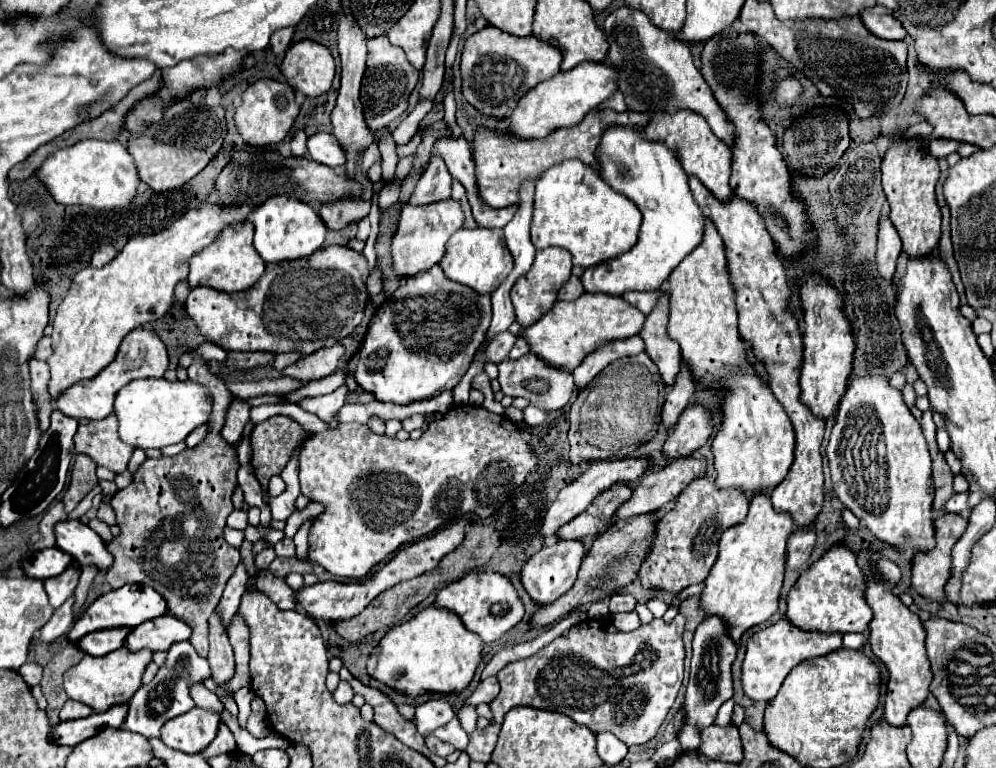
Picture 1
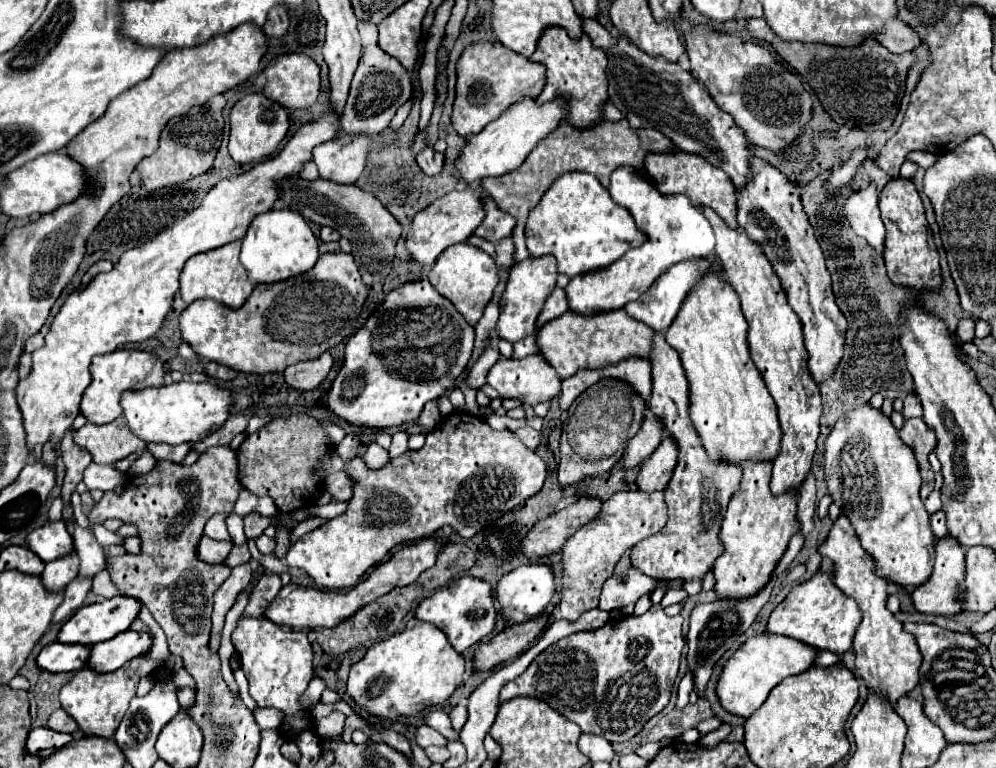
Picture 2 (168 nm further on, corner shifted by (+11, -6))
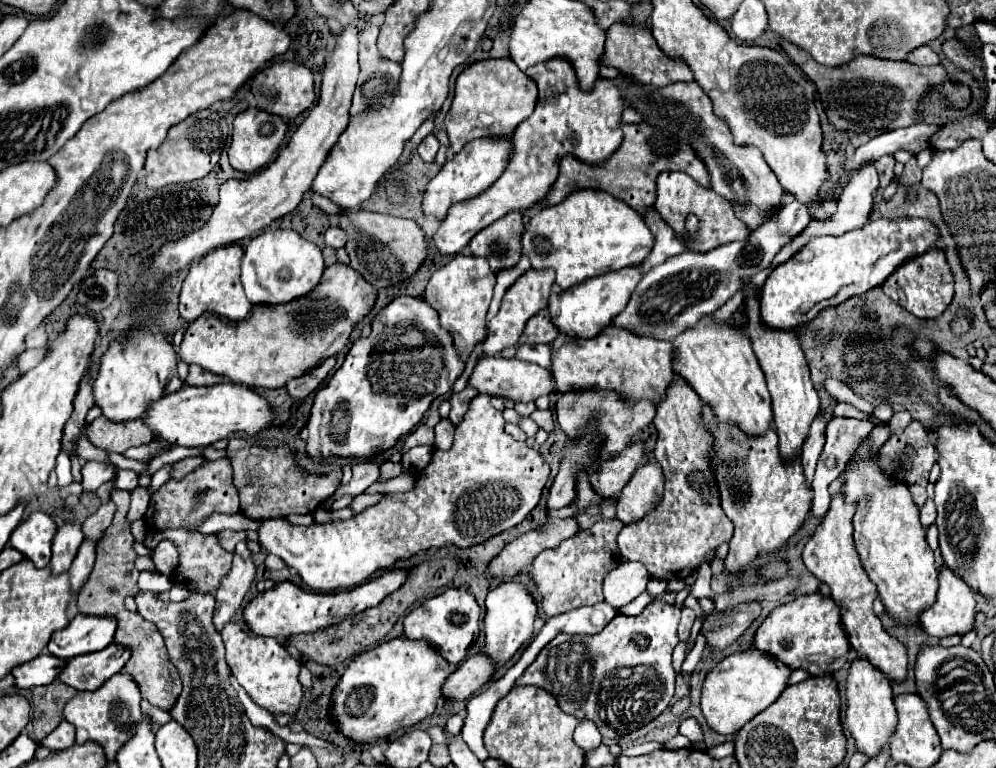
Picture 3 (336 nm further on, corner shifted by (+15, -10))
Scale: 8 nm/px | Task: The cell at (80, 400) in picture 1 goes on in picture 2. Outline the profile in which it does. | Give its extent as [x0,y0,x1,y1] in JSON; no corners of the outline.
[82,349,164,423]

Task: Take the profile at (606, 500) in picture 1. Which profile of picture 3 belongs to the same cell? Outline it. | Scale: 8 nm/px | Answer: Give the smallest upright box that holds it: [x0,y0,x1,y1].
[490,517,578,579]

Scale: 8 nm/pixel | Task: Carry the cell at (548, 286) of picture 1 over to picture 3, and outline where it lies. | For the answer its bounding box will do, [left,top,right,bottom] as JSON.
[484,269,554,355]

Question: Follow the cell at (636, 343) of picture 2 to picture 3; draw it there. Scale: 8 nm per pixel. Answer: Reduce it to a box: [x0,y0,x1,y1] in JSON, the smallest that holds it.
[550,325,674,403]

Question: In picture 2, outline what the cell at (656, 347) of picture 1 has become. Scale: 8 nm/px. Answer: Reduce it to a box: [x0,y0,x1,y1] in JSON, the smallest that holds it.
[630,333,742,581]

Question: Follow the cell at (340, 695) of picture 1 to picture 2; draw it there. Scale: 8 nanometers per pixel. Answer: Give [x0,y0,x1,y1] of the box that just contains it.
[314,711,346,739]

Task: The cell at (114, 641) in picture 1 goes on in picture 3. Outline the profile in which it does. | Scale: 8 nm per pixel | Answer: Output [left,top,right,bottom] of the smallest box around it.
[12,653,68,689]

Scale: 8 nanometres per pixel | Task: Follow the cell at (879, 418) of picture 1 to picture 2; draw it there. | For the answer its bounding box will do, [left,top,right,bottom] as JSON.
[824,403,936,591]

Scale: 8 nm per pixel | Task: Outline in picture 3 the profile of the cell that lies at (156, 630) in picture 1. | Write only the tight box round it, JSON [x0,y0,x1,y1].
[58,643,132,691]

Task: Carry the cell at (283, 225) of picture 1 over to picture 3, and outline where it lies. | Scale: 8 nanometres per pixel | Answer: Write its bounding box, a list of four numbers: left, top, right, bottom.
[242,229,326,305]

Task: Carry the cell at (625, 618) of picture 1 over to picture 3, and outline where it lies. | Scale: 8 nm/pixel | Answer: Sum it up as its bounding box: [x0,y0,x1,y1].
[647,579,668,599]

